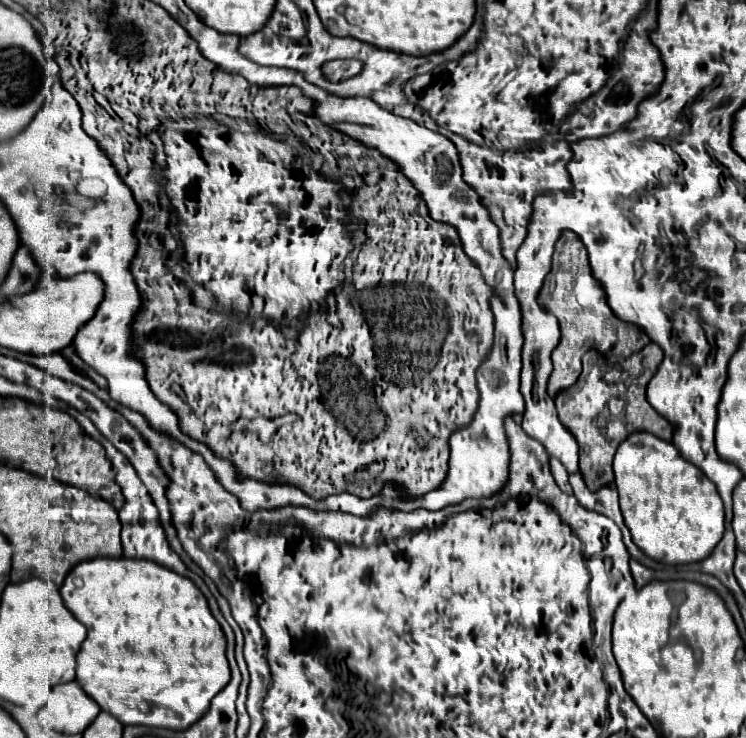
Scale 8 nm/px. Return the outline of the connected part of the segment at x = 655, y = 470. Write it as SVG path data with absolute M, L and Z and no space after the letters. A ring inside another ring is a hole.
M646 431L632 433L618 447L618 453L614 457L614 475L616 475L620 509L622 509L626 527L630 529L634 543L654 561L668 563L668 565L696 563L706 559L706 555L710 555L710 551L722 539L724 505L714 483L698 467L686 461L672 443Z

